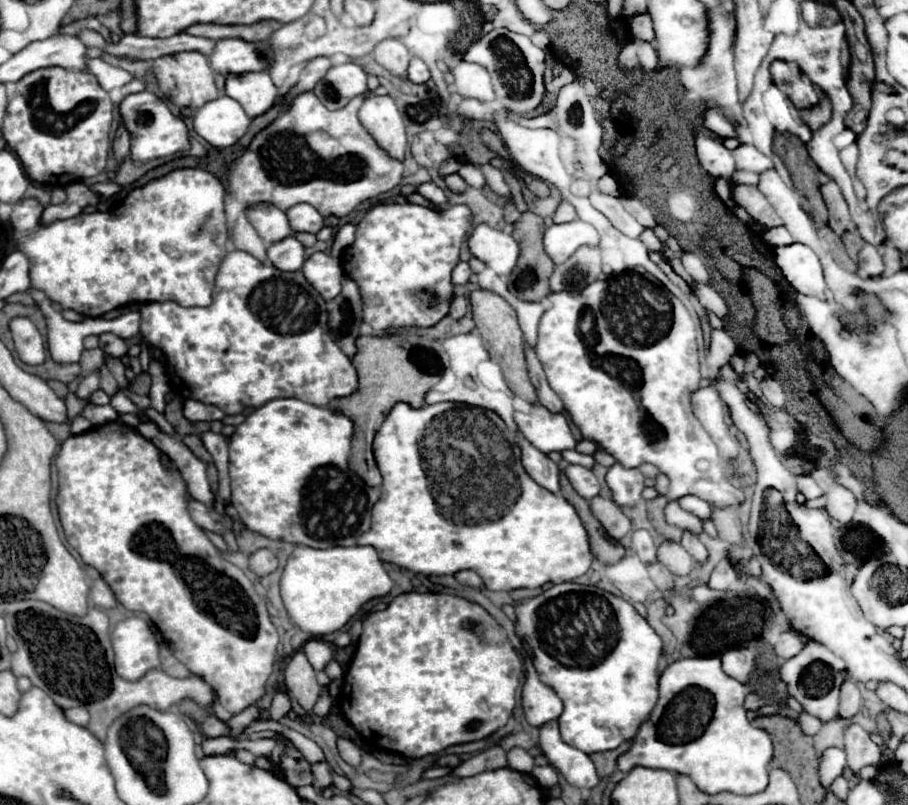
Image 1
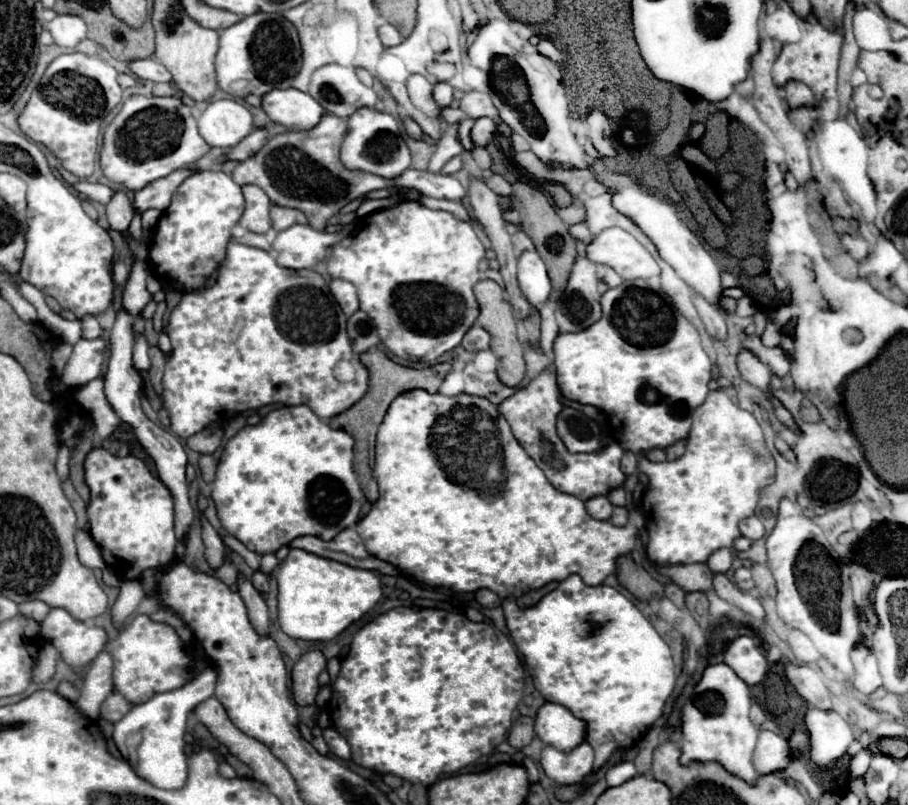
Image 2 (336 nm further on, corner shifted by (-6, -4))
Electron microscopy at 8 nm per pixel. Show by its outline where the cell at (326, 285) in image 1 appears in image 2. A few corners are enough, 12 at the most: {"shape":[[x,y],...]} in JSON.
{"shape":[[343,279],[331,281],[331,293],[347,317],[359,309],[357,289]]}

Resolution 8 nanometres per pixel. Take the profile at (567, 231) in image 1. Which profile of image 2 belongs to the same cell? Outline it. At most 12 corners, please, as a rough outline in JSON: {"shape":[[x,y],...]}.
{"shape":[[605,229],[587,245],[593,263],[623,279],[659,277],[657,261],[631,233]]}

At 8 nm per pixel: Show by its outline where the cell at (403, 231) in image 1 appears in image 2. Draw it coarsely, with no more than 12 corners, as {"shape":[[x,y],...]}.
{"shape":[[419,201],[335,243],[393,355],[431,363],[479,317],[485,247]]}

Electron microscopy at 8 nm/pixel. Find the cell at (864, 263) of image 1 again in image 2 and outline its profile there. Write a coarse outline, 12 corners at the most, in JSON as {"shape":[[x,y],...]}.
{"shape":[[841,235],[843,249],[861,261],[867,257],[869,247],[863,237]]}

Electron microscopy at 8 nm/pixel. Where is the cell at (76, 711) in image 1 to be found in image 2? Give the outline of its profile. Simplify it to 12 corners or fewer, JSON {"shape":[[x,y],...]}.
{"shape":[[117,691],[105,699],[99,717],[115,723],[133,705]]}

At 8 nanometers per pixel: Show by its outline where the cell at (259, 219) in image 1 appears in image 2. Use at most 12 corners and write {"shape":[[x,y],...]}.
{"shape":[[245,185],[245,213],[239,225],[267,233],[271,201],[265,191]]}

